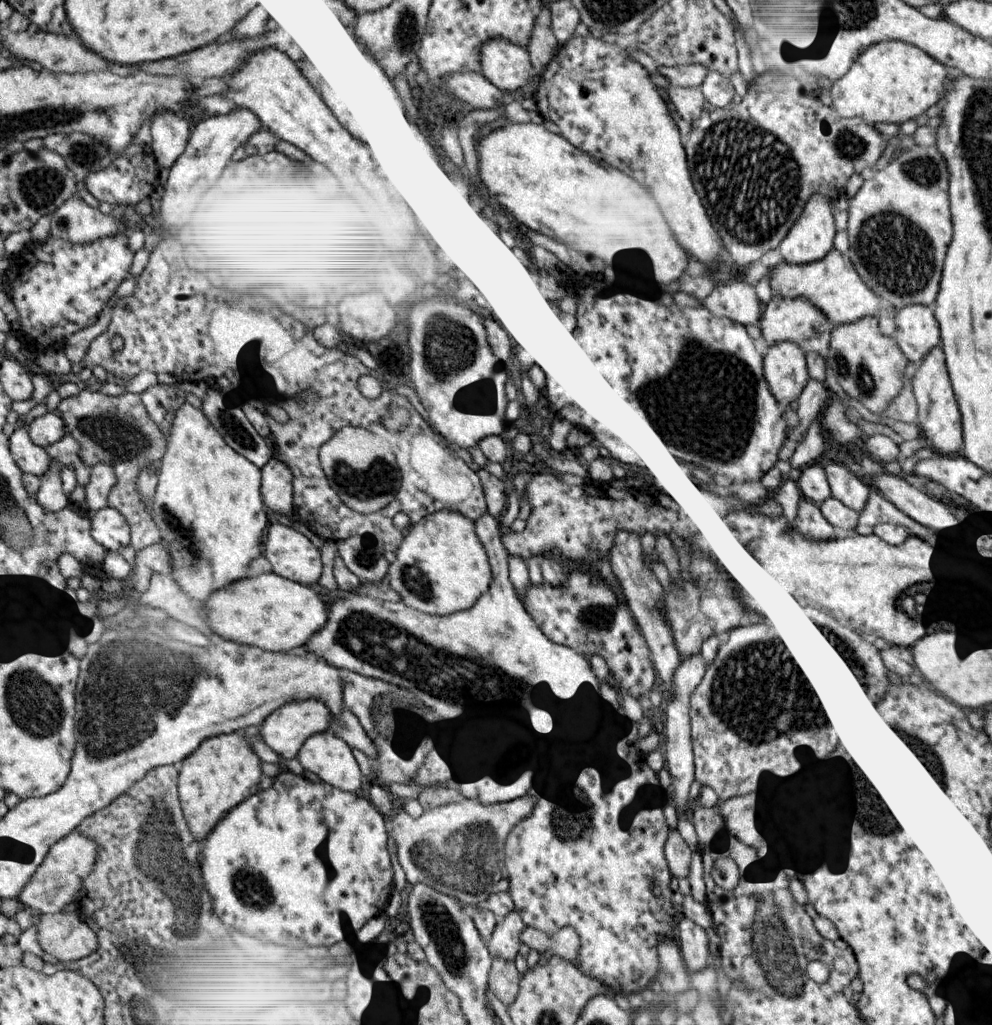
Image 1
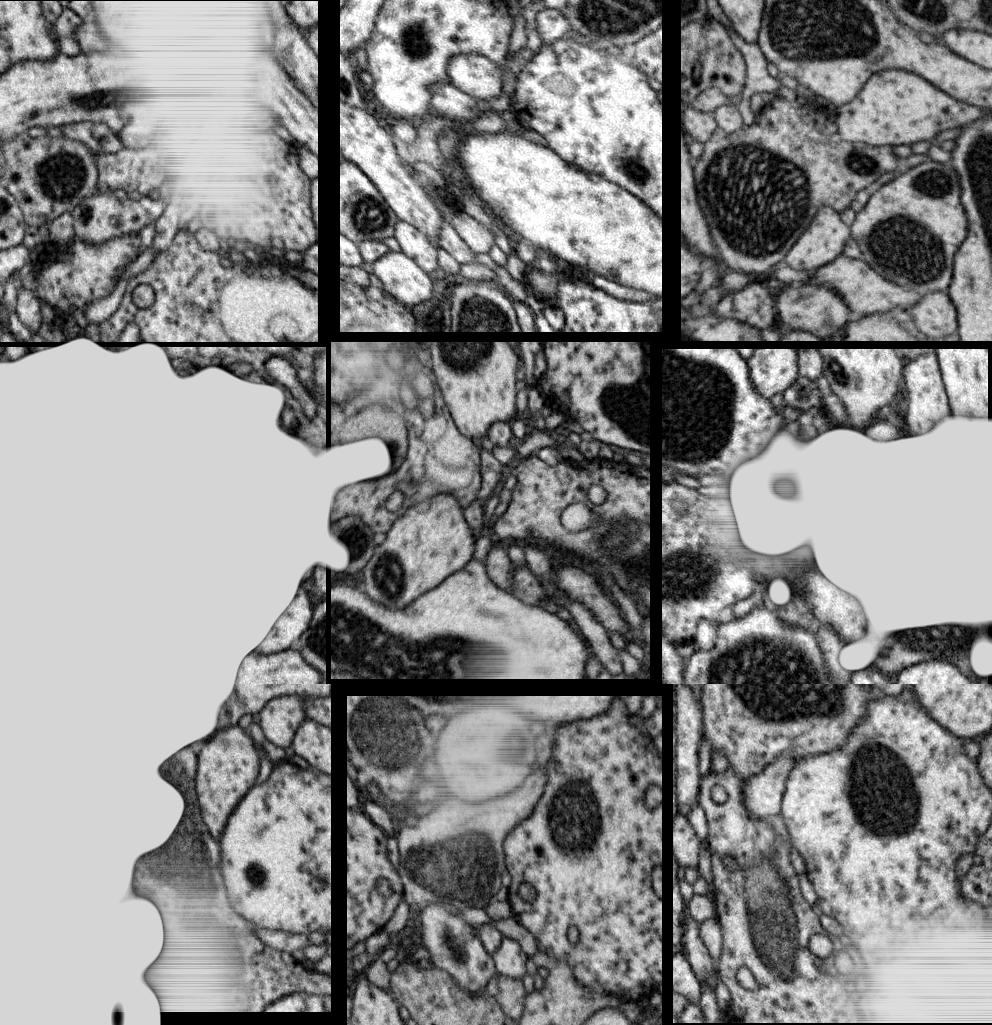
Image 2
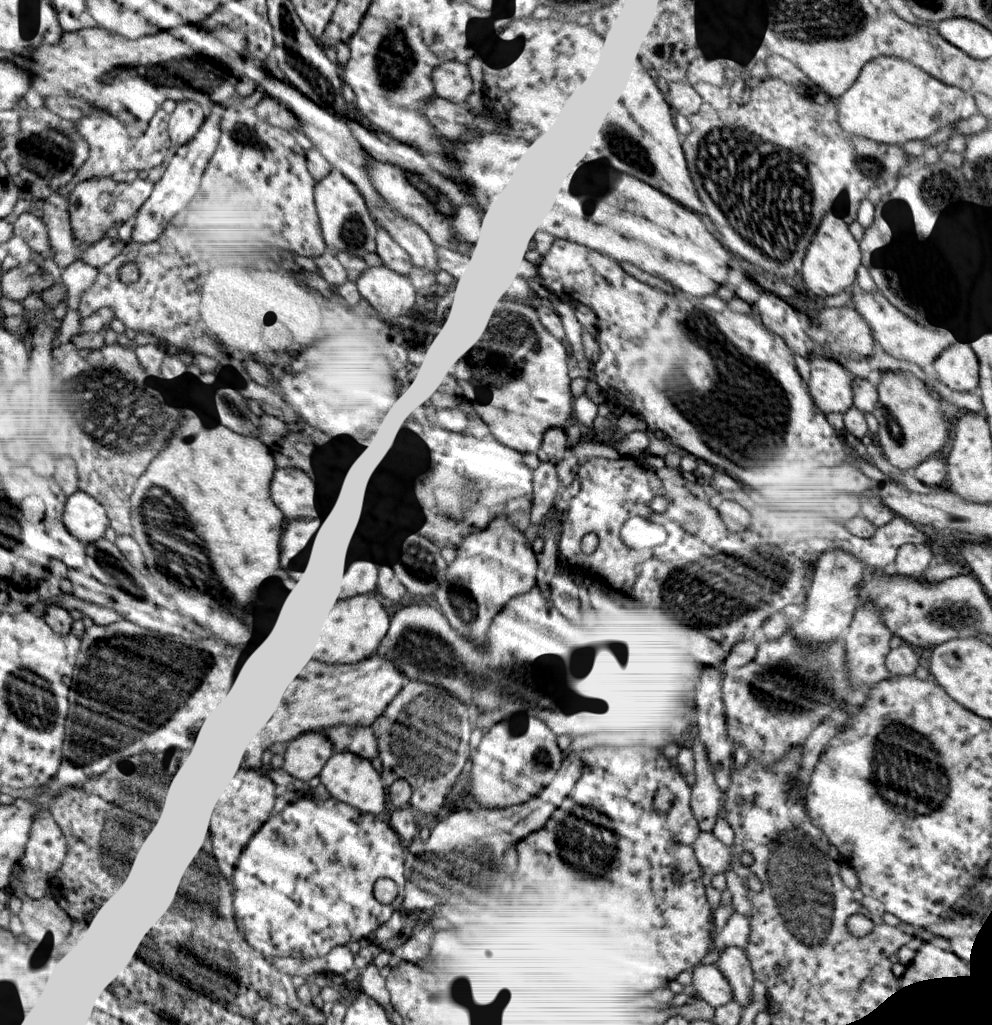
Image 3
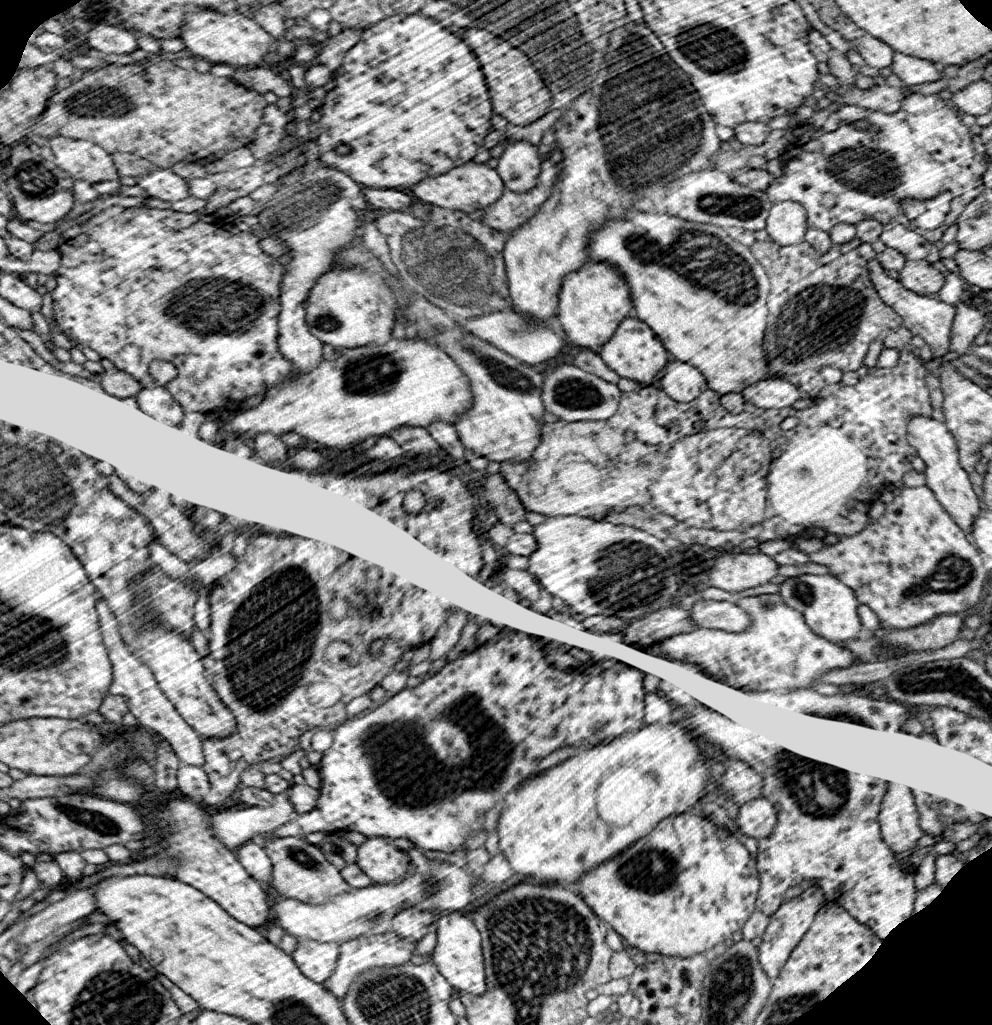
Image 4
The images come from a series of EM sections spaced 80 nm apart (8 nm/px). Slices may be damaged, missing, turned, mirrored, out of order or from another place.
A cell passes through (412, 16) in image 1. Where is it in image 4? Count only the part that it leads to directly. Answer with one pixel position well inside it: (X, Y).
(897, 811)

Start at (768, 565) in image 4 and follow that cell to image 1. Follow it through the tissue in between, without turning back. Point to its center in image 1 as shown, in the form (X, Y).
(367, 317)

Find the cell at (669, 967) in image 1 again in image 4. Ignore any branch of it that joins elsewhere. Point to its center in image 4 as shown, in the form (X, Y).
(14, 288)

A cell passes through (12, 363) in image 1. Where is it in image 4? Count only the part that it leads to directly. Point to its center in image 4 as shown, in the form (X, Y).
(923, 278)

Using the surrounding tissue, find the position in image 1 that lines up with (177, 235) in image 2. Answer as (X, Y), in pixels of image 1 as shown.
(159, 250)

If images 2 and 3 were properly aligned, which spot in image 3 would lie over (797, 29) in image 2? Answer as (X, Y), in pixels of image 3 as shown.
(785, 10)

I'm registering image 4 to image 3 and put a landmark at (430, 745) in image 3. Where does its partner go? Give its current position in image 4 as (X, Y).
(438, 261)

